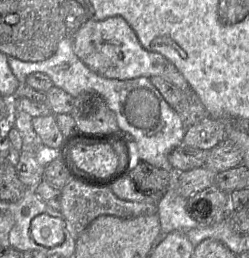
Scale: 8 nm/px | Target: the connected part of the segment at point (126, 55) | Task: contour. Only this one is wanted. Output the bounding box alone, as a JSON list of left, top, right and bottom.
[70,16,189,89]

